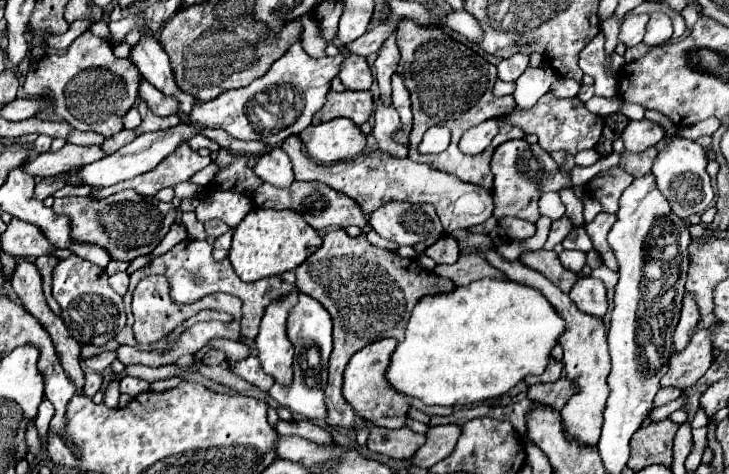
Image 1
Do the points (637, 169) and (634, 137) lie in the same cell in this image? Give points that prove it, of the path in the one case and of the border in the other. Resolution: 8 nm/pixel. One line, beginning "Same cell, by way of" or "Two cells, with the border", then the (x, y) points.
Two cells, with the border (625, 151), (627, 151), (628, 153), (636, 154), (644, 152), (645, 150), (654, 147)

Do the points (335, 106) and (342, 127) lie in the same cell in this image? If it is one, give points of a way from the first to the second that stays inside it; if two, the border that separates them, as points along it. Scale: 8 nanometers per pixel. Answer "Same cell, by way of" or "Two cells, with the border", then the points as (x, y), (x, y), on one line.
Two cells, with the border (312, 123), (317, 125), (333, 120), (333, 118), (345, 117), (360, 127)

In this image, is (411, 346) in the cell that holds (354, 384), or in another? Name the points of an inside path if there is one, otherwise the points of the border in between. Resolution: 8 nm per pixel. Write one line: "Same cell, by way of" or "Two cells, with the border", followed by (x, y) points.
Two cells, with the border (398, 343), (391, 356), (389, 369), (386, 373), (387, 382), (395, 390), (411, 398)

